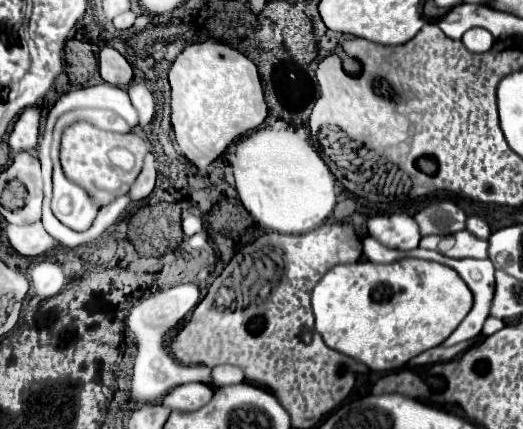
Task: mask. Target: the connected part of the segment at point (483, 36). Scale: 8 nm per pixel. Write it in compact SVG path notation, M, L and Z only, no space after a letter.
M472 28L472 30L468 30L468 34L462 36L462 42L470 52L481 54L492 48L495 38L484 28Z

